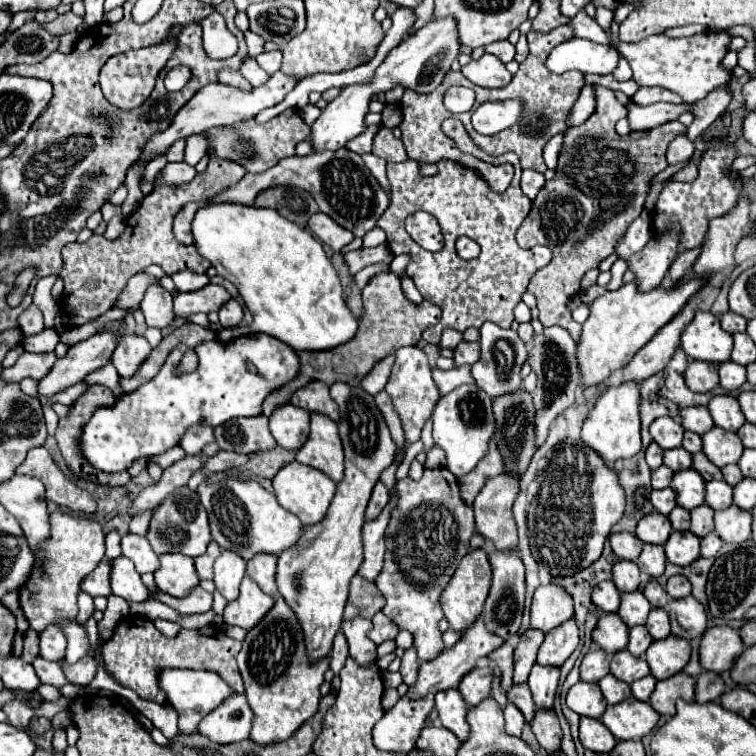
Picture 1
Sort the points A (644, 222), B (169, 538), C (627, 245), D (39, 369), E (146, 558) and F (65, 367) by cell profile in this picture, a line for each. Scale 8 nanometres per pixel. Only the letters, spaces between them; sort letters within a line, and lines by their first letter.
A C
B
D
E
F

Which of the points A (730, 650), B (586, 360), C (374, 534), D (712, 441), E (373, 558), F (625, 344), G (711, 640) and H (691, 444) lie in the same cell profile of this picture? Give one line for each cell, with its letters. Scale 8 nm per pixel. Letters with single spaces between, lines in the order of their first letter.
A G
B F
C E
D
H

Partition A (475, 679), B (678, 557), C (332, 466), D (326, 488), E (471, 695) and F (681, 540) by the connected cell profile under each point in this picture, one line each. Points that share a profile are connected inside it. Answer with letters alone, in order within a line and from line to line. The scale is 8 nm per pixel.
A E
B F
C
D

